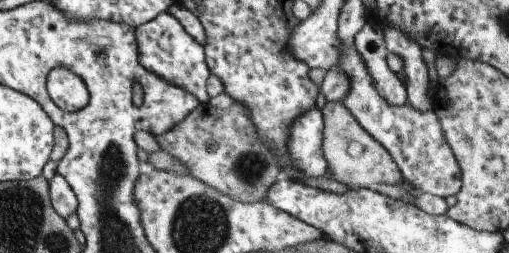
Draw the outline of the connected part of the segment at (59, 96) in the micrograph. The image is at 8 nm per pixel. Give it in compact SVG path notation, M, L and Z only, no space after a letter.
M55 68L47 74L46 92L49 99L67 113L83 109L89 99L81 78L65 68Z

